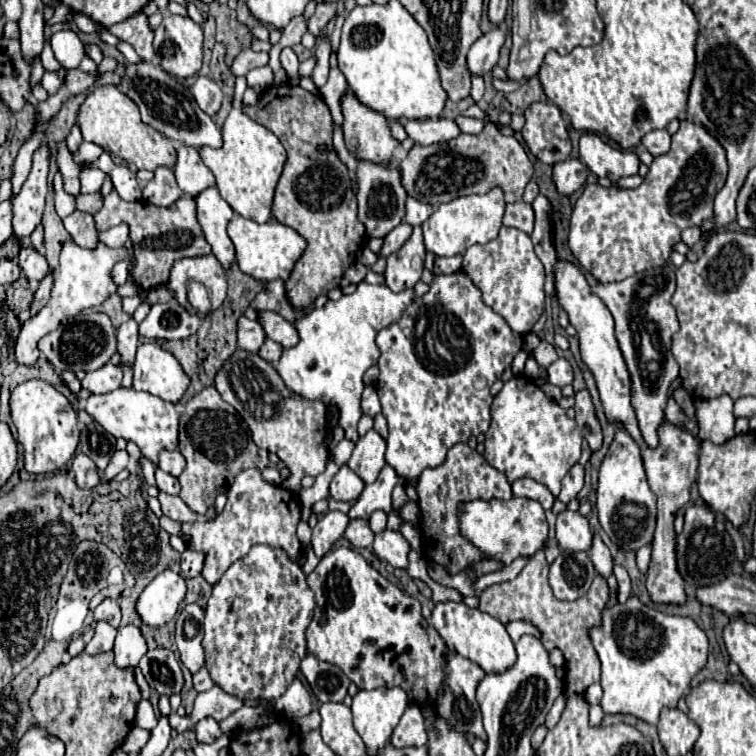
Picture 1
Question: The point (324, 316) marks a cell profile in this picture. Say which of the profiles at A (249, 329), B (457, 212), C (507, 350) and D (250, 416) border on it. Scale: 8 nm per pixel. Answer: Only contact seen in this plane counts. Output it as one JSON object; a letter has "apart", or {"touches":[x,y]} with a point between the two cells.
{"A":"apart","B":"apart","C":{"touches":[385,328]},"D":{"touches":[294,392]}}

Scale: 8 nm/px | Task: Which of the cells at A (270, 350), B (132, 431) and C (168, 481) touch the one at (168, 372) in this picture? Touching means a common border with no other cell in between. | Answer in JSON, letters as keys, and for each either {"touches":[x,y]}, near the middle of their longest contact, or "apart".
{"A":"apart","B":{"touches":[154,394]},"C":"apart"}

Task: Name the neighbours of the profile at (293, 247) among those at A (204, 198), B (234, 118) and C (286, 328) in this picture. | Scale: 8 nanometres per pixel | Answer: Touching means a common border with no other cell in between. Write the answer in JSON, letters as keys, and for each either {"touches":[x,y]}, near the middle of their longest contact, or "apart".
{"A":{"touches":[230,238]},"B":{"touches":[251,218]},"C":"apart"}

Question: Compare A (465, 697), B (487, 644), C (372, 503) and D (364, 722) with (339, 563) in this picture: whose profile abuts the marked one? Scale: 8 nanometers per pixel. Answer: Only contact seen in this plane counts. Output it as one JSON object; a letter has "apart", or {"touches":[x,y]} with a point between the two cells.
{"A":{"touches":[443,677]},"B":{"touches":[439,634]},"C":"apart","D":{"touches":[390,686]}}

